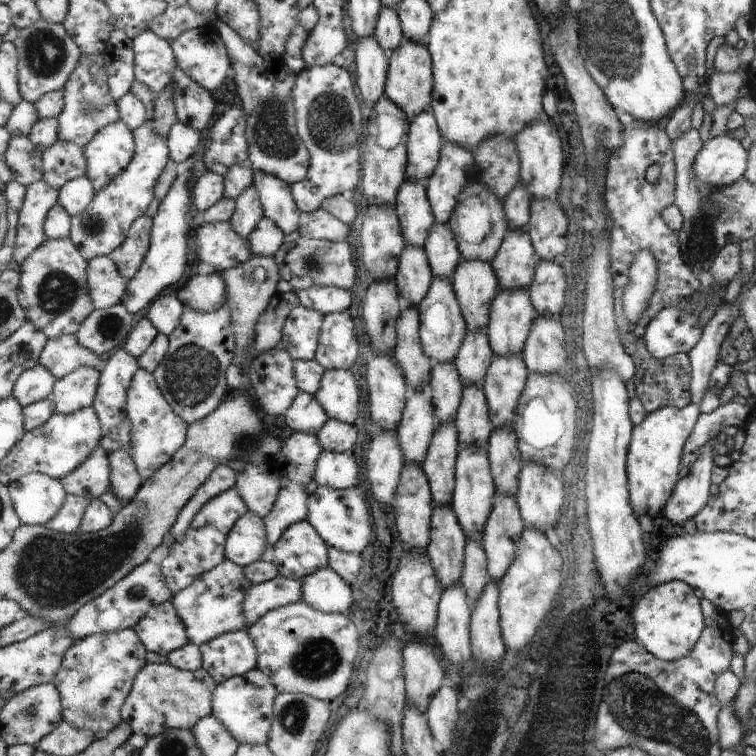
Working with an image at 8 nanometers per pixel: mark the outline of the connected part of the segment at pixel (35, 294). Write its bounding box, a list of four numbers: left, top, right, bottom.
[20,238,95,339]

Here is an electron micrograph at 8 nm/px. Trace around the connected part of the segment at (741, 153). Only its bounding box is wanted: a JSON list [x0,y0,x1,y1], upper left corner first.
[696,136,750,186]

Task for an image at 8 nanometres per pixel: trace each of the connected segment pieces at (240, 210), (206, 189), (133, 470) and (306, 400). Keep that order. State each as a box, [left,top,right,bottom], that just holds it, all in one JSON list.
[[229,181,264,238],[193,171,227,212],[111,448,147,498],[283,391,330,436]]

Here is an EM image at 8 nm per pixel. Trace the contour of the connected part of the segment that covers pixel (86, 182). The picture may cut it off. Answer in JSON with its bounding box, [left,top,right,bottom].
[60,175,96,217]

